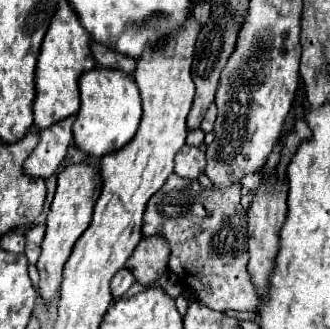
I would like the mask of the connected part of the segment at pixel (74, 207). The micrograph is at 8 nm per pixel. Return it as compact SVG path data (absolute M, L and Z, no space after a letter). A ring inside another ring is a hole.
M87 163L69 165L57 177L57 193L55 193L55 199L51 203L51 211L47 215L47 231L45 231L45 239L41 243L43 251L41 251L41 257L37 261L37 269L41 275L39 295L43 299L43 305L51 305L51 301L59 295L61 281L63 281L63 267L65 267L71 251L73 251L75 241L83 235L83 231L91 223L93 205L99 197L99 191L101 191L99 173Z

